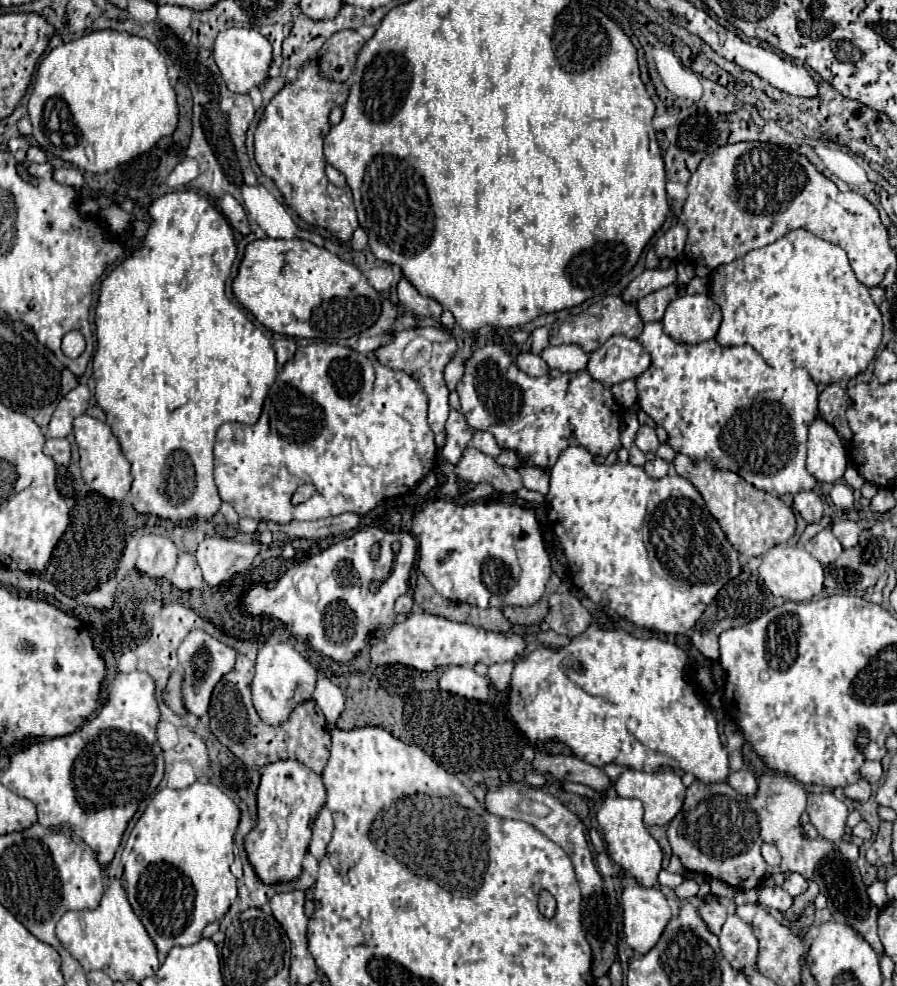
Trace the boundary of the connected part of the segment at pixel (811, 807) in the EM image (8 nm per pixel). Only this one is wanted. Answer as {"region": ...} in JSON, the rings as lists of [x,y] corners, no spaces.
{"region":[[[832,792],[808,794],[808,814],[810,822],[816,826],[822,838],[838,842],[844,834],[848,808],[842,800],[838,800]]]}

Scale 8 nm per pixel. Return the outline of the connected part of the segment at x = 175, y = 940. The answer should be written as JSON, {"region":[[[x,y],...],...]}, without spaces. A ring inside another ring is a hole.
{"region":[[[196,780],[182,790],[162,788],[134,824],[126,840],[122,860],[126,890],[136,916],[144,922],[144,928],[160,950],[160,956],[168,954],[172,946],[190,946],[196,938],[202,938],[206,924],[220,920],[228,912],[236,898],[236,878],[230,872],[230,864],[234,862],[232,846],[238,822],[240,808],[234,800],[230,800],[216,784]]]}

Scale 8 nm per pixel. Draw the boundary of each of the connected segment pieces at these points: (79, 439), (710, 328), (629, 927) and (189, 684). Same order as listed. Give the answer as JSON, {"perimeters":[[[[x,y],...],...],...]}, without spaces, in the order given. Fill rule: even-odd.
{"perimeters":[[[[82,414],[74,420],[74,436],[80,450],[80,468],[84,482],[96,490],[98,494],[104,494],[110,500],[124,500],[124,496],[130,490],[132,476],[130,476],[130,462],[122,454],[120,442],[110,430],[110,426],[90,414]]],[[[684,294],[672,300],[662,318],[664,332],[678,342],[696,344],[718,334],[720,306],[708,294]]],[[[626,886],[622,890],[622,924],[626,944],[638,952],[646,954],[660,938],[664,926],[670,918],[670,906],[658,886]]],[[[194,628],[194,630],[188,632],[188,636],[184,638],[184,642],[178,648],[178,660],[180,660],[180,664],[184,666],[184,672],[186,672],[182,696],[184,696],[184,702],[186,702],[186,708],[188,708],[190,714],[200,718],[200,716],[204,716],[208,712],[212,690],[220,682],[220,678],[232,670],[232,666],[236,662],[236,654],[238,652],[232,646],[220,642],[218,638],[210,636],[208,632],[204,632],[200,628]],[[204,650],[206,650],[208,660],[204,660],[204,656],[200,654]]]]}

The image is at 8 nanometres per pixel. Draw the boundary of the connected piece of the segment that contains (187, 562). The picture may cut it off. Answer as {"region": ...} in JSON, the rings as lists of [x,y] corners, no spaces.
{"region":[[[190,552],[180,554],[170,582],[180,590],[202,588],[202,572],[200,572],[200,566],[198,566],[194,554],[190,554]]]}

